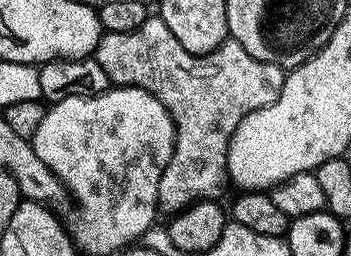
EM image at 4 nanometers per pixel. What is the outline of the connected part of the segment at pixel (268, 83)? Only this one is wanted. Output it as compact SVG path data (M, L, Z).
M159 16L146 17L135 32L102 33L95 57L114 87L138 86L151 92L171 116L177 133L175 152L157 189L157 204L165 216L180 212L192 203L218 197L217 190L227 186L225 165L235 128L251 112L276 100L286 75L282 67L255 60L247 48L232 40L209 54L187 52Z

